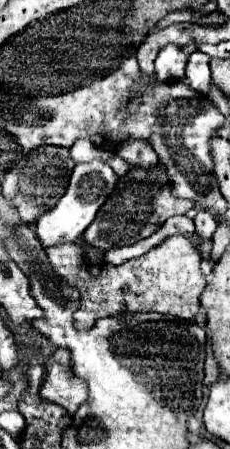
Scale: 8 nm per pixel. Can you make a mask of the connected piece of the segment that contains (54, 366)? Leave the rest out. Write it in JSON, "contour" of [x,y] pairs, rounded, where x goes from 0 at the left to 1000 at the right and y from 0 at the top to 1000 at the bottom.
{"contour":[[[252,777],[235,791],[200,795],[200,844],[174,880],[304,920],[322,920],[374,889],[383,862],[365,844],[339,844],[304,826],[304,782]]]}

